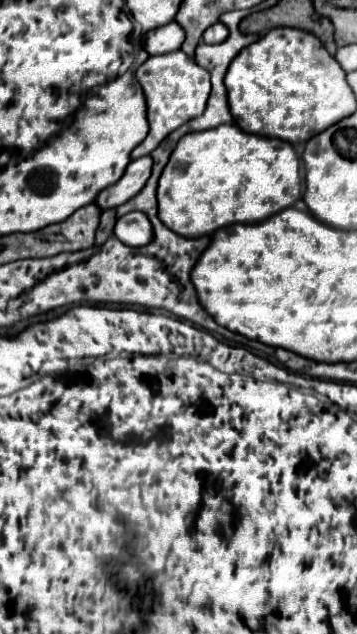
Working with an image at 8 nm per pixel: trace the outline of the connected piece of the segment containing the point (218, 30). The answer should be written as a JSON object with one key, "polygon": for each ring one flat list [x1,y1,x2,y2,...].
{"polygon":[[215,23,203,33,203,41,205,43,223,43,227,39,227,35,229,35,229,29,223,23]]}

